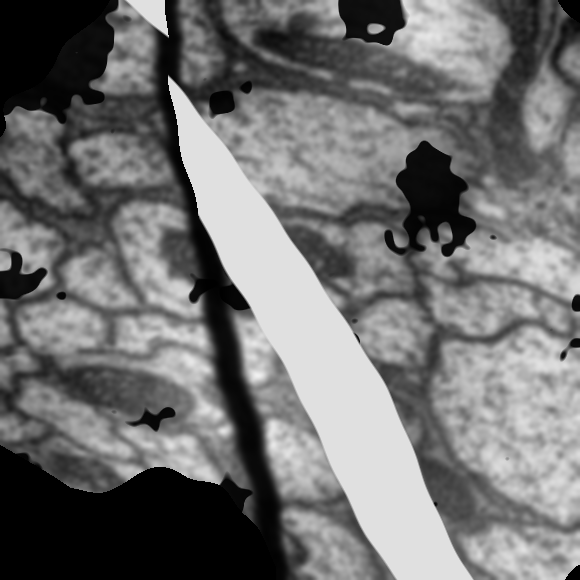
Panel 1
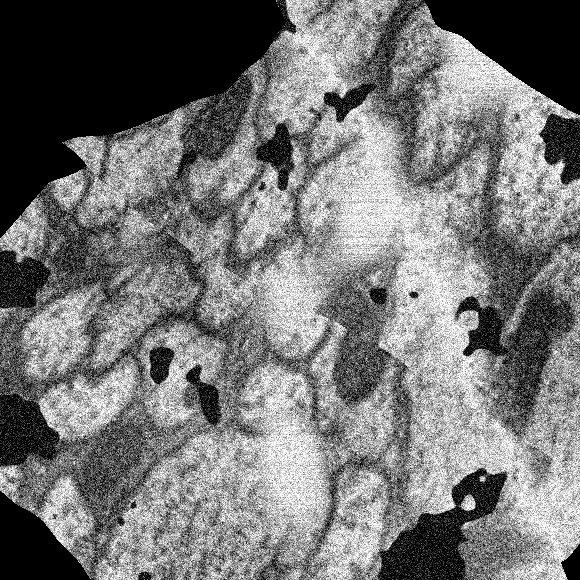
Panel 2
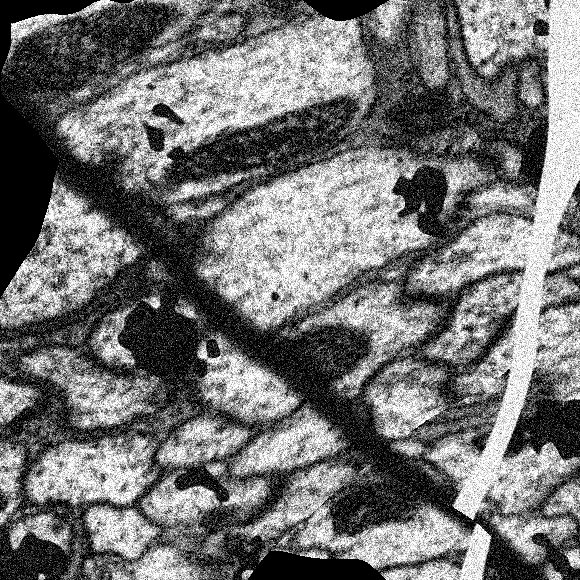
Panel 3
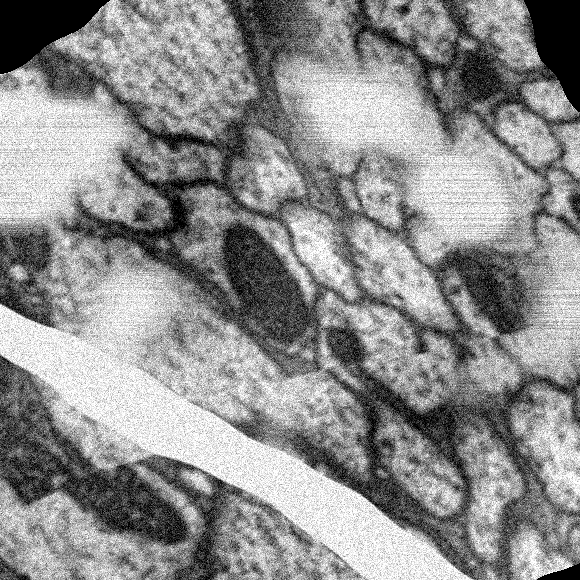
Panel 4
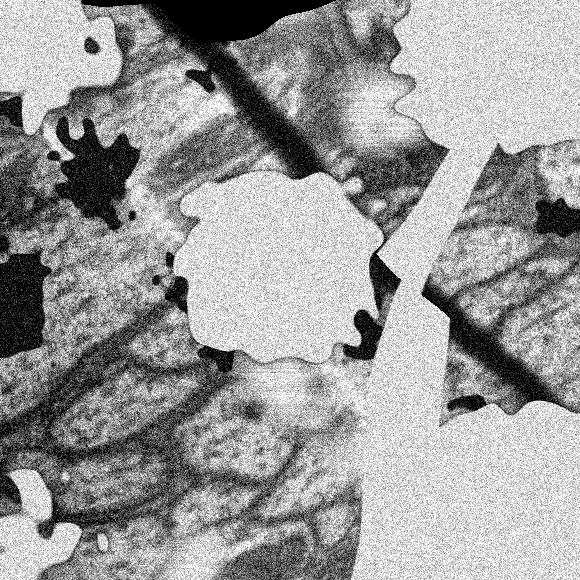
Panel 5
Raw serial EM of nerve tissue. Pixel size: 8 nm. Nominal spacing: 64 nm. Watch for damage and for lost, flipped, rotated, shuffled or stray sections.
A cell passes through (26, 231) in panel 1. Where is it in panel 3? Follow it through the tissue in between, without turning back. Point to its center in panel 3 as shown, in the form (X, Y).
(119, 470)

